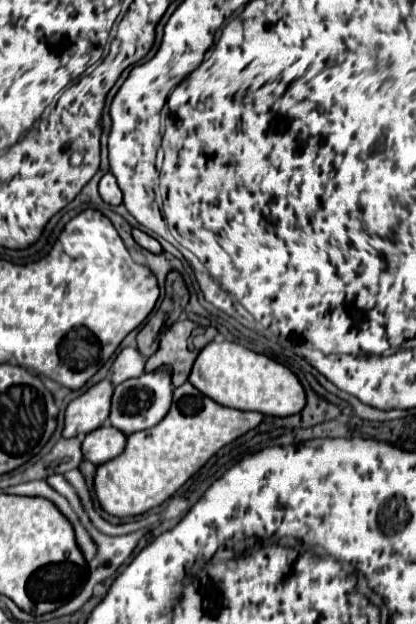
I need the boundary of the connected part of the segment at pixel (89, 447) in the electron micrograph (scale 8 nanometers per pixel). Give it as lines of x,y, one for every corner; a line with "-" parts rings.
109,424
89,432
81,442
83,458
93,462
95,466
113,460
123,448
125,448
125,434

